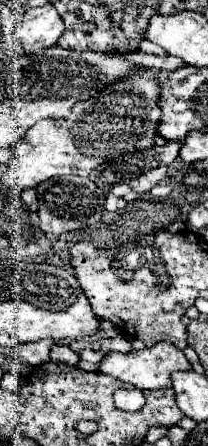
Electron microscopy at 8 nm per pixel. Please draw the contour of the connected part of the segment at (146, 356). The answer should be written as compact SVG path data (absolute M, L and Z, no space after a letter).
M156 343L156 347L150 347L150 349L142 349L142 351L132 351L128 355L122 355L122 353L108 353L104 357L104 361L100 363L100 371L110 375L110 377L116 377L116 379L122 379L122 381L128 381L132 383L134 387L138 389L160 389L160 387L170 387L170 375L174 371L190 371L190 363L188 359L184 357L184 353L172 345L172 343Z

